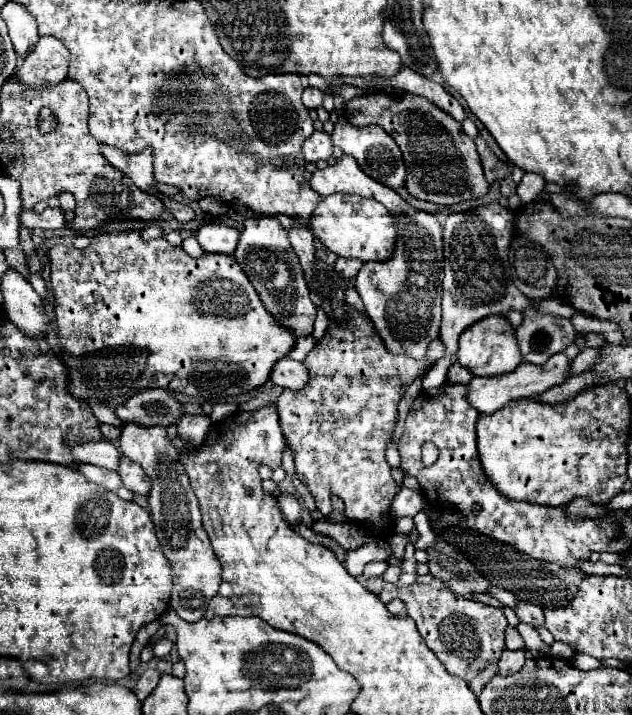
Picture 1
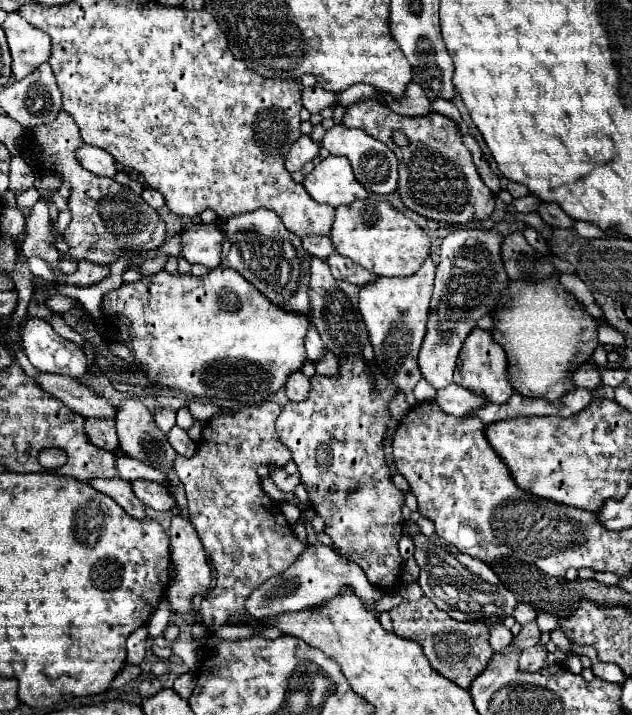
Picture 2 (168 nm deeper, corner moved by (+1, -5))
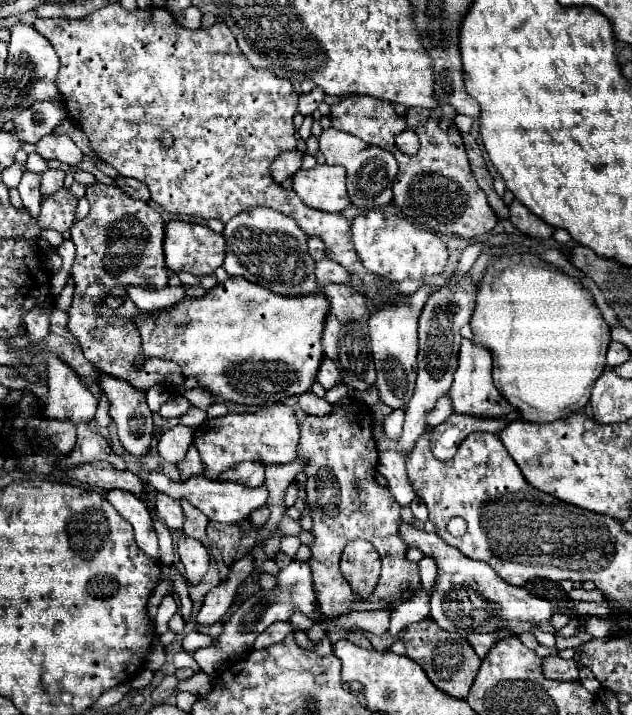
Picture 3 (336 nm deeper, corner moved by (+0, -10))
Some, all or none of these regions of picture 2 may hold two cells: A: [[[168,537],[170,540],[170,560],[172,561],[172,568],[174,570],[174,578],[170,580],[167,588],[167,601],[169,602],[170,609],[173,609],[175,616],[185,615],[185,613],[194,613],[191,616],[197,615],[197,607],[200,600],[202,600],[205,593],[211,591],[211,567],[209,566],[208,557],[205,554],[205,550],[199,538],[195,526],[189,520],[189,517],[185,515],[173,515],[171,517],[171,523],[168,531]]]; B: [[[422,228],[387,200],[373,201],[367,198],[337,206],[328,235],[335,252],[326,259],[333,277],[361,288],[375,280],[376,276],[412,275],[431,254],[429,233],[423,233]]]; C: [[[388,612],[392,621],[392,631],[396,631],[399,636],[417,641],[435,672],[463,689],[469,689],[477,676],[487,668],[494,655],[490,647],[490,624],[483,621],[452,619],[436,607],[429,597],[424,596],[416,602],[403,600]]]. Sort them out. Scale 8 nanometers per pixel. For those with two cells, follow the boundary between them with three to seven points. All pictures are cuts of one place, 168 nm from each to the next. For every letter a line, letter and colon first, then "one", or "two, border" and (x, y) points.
A: one
B: two, border (335, 252), (361, 264), (376, 275)
C: one

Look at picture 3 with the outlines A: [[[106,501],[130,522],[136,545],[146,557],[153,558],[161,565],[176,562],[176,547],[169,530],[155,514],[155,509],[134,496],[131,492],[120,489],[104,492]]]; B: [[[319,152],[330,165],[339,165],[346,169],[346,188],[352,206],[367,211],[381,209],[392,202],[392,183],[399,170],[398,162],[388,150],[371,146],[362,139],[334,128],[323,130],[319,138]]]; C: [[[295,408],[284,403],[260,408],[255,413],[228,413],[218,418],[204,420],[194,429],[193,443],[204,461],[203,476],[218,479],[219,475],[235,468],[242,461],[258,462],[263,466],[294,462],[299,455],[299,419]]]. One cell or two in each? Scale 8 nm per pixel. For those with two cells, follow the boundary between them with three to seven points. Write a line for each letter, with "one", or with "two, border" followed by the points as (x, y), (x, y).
A: two, border (149, 508), (148, 511), (158, 539), (159, 560)
B: one
C: one

